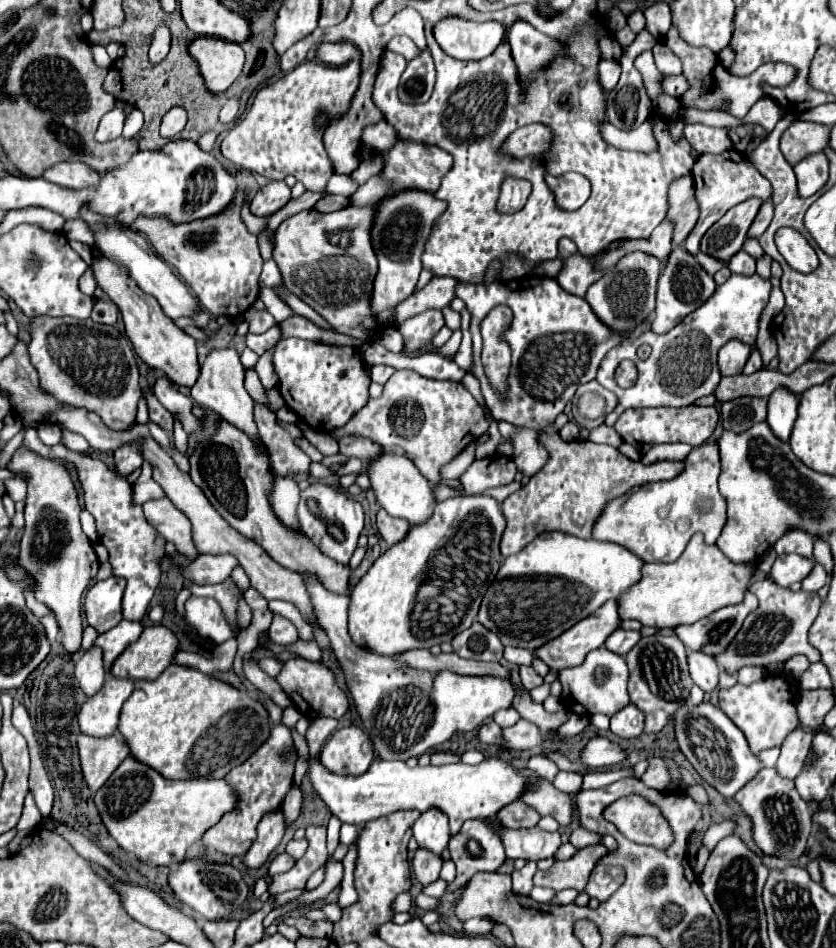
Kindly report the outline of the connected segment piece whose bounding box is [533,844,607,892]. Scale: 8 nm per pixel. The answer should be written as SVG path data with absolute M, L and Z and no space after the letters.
M603 844L587 846L583 850L577 850L569 860L555 862L547 872L537 870L533 876L535 886L545 886L551 890L565 890L565 888L575 888L583 890L591 870L595 868L595 862L605 856L607 848Z

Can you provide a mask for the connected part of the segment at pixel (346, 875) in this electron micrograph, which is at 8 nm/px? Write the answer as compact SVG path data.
M351 844L347 856L343 858L343 880L341 880L339 896L337 896L337 904L341 908L347 908L353 902L357 902L357 892L353 886L353 866L355 866L355 846Z

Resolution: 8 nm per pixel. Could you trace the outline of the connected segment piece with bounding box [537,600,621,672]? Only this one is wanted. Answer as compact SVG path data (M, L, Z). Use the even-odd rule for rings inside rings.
M609 600L607 604L603 604L603 608L599 608L599 612L593 612L591 616L587 616L587 620L575 624L575 628L569 628L563 636L559 636L559 640L551 640L553 644L545 644L543 648L539 648L537 656L555 672L559 672L561 668L569 668L569 666L577 666L585 660L587 652L599 648L605 644L605 640L619 628L621 624L621 616L619 616L619 604L617 600Z

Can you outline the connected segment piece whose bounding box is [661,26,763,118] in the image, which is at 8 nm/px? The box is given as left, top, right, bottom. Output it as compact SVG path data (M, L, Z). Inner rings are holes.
M671 26L669 32L661 40L667 48L673 50L673 54L677 54L677 58L683 64L683 74L689 82L689 90L679 98L679 104L683 108L697 108L697 110L715 110L717 108L719 110L721 106L725 106L727 114L731 114L735 118L745 118L747 112L751 110L751 106L763 96L763 92L757 88L755 88L755 94L751 92L753 84L735 82L733 74L729 74L727 70L721 70L721 62L719 62L717 54L711 52L711 48L687 44L675 26Z

